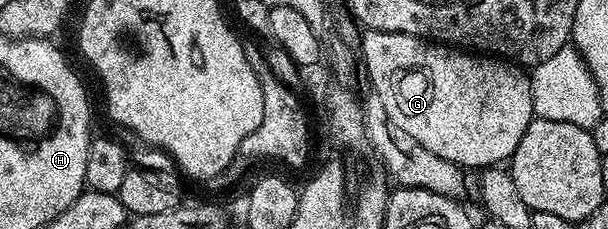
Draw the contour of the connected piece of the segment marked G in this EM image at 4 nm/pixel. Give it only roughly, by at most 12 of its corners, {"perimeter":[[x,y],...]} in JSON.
{"perimeter":[[367,30],[387,118],[482,170],[536,119],[531,78],[490,54]]}

